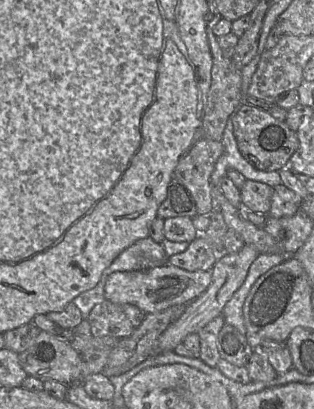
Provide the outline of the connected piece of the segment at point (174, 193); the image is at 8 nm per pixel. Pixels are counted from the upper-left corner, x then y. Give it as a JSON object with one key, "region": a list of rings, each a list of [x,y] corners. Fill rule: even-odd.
{"region":[[[175,179],[170,183],[167,195],[160,204],[157,215],[163,219],[170,217],[190,217],[198,215],[196,203],[191,193]]]}

